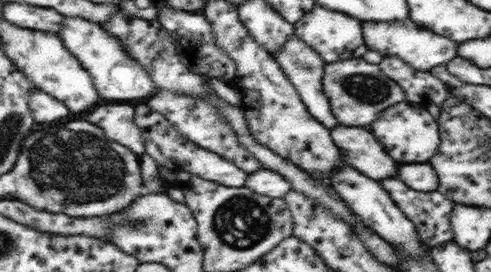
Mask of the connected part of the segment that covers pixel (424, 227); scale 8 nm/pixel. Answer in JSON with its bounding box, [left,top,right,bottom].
[380,179,454,249]

